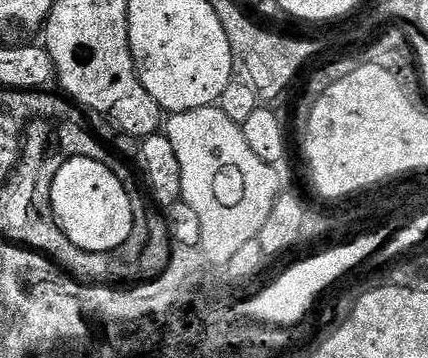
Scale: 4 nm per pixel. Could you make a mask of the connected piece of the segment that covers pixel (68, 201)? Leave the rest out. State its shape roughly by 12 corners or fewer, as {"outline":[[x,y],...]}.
{"outline":[[73,158],[50,199],[67,239],[112,254],[132,234],[131,201],[103,163]]}

